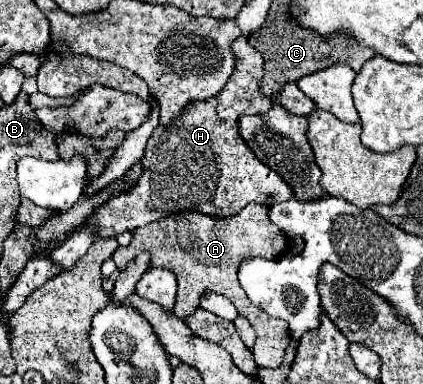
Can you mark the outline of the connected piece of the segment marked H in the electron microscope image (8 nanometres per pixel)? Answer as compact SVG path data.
M243 35L233 43L233 51L239 63L223 91L203 103L191 103L171 127L157 127L143 155L145 171L139 183L131 191L109 199L87 219L87 223L97 225L95 233L99 237L117 237L123 231L133 231L171 213L197 211L223 219L235 215L247 201L271 207L273 203L295 197L291 185L263 165L247 145L243 145L237 131L239 115L269 111L271 99L259 95L263 55L259 55Z

